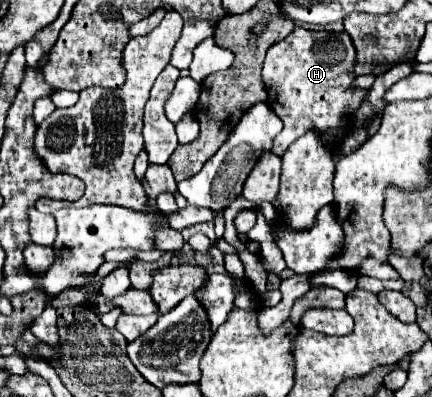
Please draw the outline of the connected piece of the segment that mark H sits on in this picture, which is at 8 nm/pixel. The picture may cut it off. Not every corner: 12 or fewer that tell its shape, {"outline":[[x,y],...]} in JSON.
{"outline":[[300,26],[264,60],[282,120],[270,152],[314,130],[336,150],[368,90],[346,32]]}

